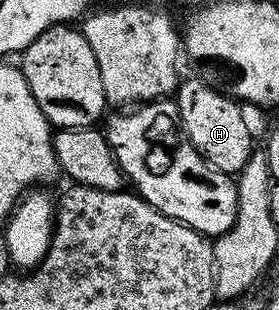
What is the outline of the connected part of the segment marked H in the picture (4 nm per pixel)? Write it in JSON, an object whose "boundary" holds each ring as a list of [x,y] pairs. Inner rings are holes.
{"boundary":[[[187,79],[174,92],[176,114],[180,116],[179,128],[211,167],[235,176],[246,165],[254,150],[252,131],[248,128],[247,117],[244,116],[245,108],[232,96],[217,91],[203,79]]]}

